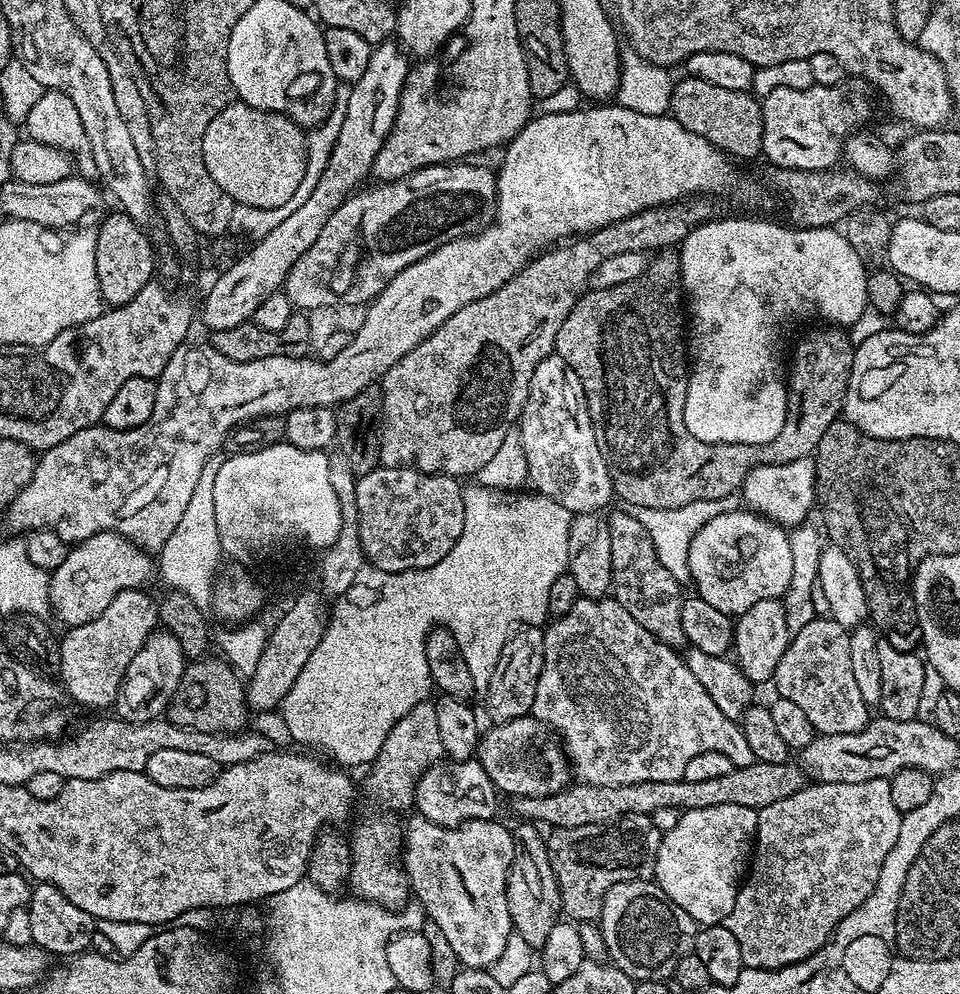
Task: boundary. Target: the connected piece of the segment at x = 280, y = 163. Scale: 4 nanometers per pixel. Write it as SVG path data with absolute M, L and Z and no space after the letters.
M239 102L218 110L202 138L202 162L206 162L210 178L236 204L259 208L277 208L282 202L290 202L290 194L302 182L307 153L305 129L290 117Z

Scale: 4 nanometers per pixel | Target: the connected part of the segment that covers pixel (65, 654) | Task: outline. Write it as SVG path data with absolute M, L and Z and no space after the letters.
M131 588L120 592L94 622L68 628L60 640L59 683L65 693L88 708L111 709L116 703L126 666L130 658L142 650L146 638L158 628L158 604L147 596L147 591Z

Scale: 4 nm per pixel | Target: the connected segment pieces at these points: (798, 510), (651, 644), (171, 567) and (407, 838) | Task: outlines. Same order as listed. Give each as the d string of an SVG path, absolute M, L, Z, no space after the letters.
M812 456L785 464L763 464L746 474L742 489L743 503L758 516L765 516L777 526L791 530L803 524L814 511L816 499L815 464Z
M580 598L569 613L555 617L544 628L544 661L531 715L547 724L553 733L576 743L572 764L580 775L577 777L586 784L622 786L682 780L690 758L706 754L706 750L726 754L734 768L754 763L739 723L726 718L714 706L714 698L690 674L685 657L675 647L663 644L650 630L643 629L613 598Z
M215 455L210 458L210 462L206 462L206 466L202 466L202 474L194 485L194 495L190 497L178 526L174 526L174 534L166 538L158 554L158 564L159 567L160 564L164 567L167 587L186 594L202 610L211 605L212 589L221 567L220 560L222 561L218 518L214 518L214 477L218 475L220 461L221 457Z
M416 814L413 820L406 824L403 829L403 843L406 847L402 853L402 863L405 874L408 876L408 887L413 897L420 899L420 904L424 907L424 916L429 920L438 922L439 928L446 933L446 938L450 941L450 946L454 949L454 954L458 954L461 965L465 968L486 968L491 969L494 962L498 962L502 950L506 950L506 942L514 935L510 913L507 909L507 878L508 871L512 868L512 859L516 857L516 838L511 827L507 828L504 824L499 824L499 819L490 820L471 820L461 824L459 828L447 828L438 826L430 822L426 817Z

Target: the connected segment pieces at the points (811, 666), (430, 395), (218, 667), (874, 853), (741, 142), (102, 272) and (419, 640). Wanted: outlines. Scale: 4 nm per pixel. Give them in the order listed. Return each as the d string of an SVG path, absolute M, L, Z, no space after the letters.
M817 616L789 639L787 652L778 662L772 686L775 686L779 699L796 703L797 707L801 707L819 735L857 733L865 728L870 719L870 706L859 693L851 668L849 629L834 622L829 616Z
M689 198L675 204L664 204L661 208L647 208L630 218L616 220L612 224L607 224L605 228L600 228L596 232L589 232L586 238L576 238L571 242L549 247L535 258L529 260L528 265L510 282L506 282L498 290L486 294L486 298L478 298L478 302L470 302L470 306L462 306L453 316L446 318L446 322L442 322L442 326L438 326L438 330L434 330L434 334L430 334L418 346L414 346L414 350L410 350L410 354L403 356L382 378L385 413L382 417L382 427L379 429L380 464L390 468L401 466L416 468L419 472L442 472L445 476L457 478L465 478L464 476L475 477L482 470L482 466L486 466L486 462L490 462L490 458L494 458L498 446L502 446L502 438L506 438L506 434L513 431L514 425L519 421L520 412L524 409L524 403L530 390L530 378L534 374L538 362L542 362L547 356L553 355L558 330L562 330L562 322L566 322L570 310L574 310L574 306L581 296L589 291L594 270L598 270L598 266L602 266L602 262L606 262L606 258L610 258L610 254L647 253L648 248L656 248L652 250L675 249L688 233L694 231L707 220L713 219L714 212L712 212L711 203L713 204L713 201L708 198Z
M196 658L185 667L182 682L168 703L166 719L171 724L207 732L240 732L250 717L246 688L235 668L223 658Z
M888 778L837 784L808 782L798 794L759 809L750 867L726 921L730 934L738 938L745 968L785 968L810 958L830 940L842 918L854 914L874 894L882 862L898 842L901 819L890 798Z
M685 75L683 79L677 79L672 85L670 115L682 126L686 126L686 130L690 130L692 134L702 134L702 138L737 161L752 160L763 153L762 104L751 91L725 90L722 86L702 82L702 78L690 75Z
M115 210L104 221L100 228L95 229L96 273L98 274L98 286L103 303L108 306L119 306L130 302L142 290L142 286L153 283L154 273L158 268L158 256L154 251L154 244L148 241L145 229L134 222L122 210Z
M479 482L472 483L464 488L464 529L454 546L454 550L450 550L450 554L446 554L446 558L442 558L442 562L434 562L434 566L426 566L422 570L387 572L371 566L365 566L358 570L354 584L346 590L344 596L335 601L336 609L333 612L331 609L322 642L318 642L314 654L310 654L310 662L306 662L306 666L302 666L302 674L298 674L298 682L294 682L294 686L290 686L290 690L284 695L278 712L279 715L284 715L285 730L298 743L309 744L312 748L321 748L322 751L329 752L333 756L331 759L345 769L353 770L352 768L358 767L359 764L370 765L386 741L386 736L394 728L394 724L403 715L409 714L410 710L418 703L429 699L428 691L433 691L434 685L427 666L426 644L428 634L433 628L446 627L456 636L456 639L462 642L466 665L469 666L470 672L473 674L476 687L484 690L487 689L490 678L494 674L494 666L498 666L498 658L502 654L505 640L508 639L510 626L540 626L549 619L547 603L550 586L554 585L556 578L566 572L568 566L568 543L570 542L573 512L566 510L566 506L554 502L554 498L543 496L541 492L535 490L505 490L488 488Z

